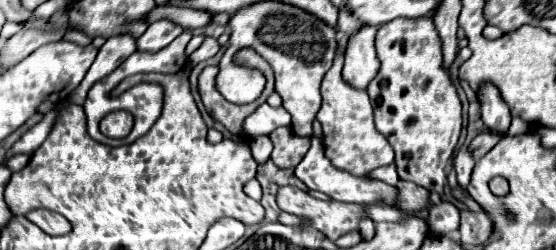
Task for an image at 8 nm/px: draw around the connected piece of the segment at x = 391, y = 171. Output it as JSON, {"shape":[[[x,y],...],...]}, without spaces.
{"shape":[[[384,166],[384,168],[374,168],[372,172],[368,172],[366,176],[376,176],[376,180],[384,180],[386,184],[396,184],[398,182],[398,174],[396,174],[396,166]]]}

